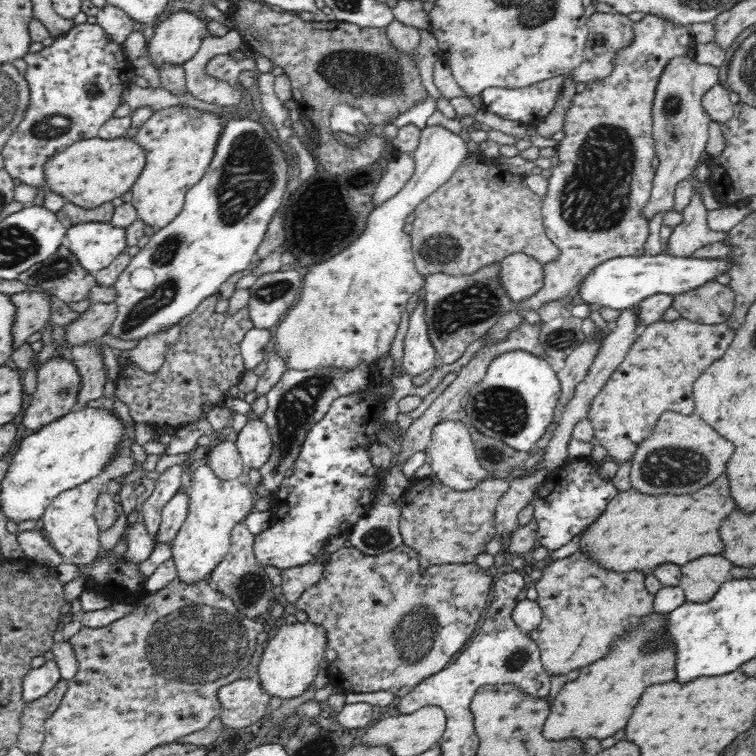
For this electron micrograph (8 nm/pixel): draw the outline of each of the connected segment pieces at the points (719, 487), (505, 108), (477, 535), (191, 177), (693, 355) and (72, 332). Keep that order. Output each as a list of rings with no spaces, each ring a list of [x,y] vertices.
[[[722,474],[722,476],[718,476],[712,484],[708,484],[708,486],[704,486],[702,490],[698,490],[698,492],[694,492],[694,494],[661,494],[661,495],[652,495],[652,494],[642,494],[638,489],[632,487],[626,491],[620,491],[608,504],[604,509],[604,512],[592,523],[590,526],[586,528],[584,534],[582,534],[580,540],[580,549],[592,559],[592,561],[596,561],[598,565],[612,571],[620,571],[620,572],[628,572],[628,571],[644,571],[644,574],[648,572],[652,572],[657,566],[666,564],[666,563],[674,563],[678,566],[682,566],[687,562],[690,562],[692,559],[698,558],[699,556],[704,555],[720,555],[720,552],[724,552],[724,541],[722,541],[722,537],[720,537],[720,524],[722,524],[722,520],[730,514],[730,512],[734,512],[736,510],[736,502],[732,500],[732,496],[730,496],[730,482],[728,482],[728,476],[726,474]]]
[[[554,76],[530,86],[490,87],[481,92],[486,112],[514,120],[528,126],[544,120],[554,108],[561,91],[563,76]]]
[[[496,474],[464,492],[452,492],[434,475],[414,480],[399,501],[399,529],[403,544],[418,552],[422,573],[434,564],[474,563],[478,554],[486,552],[486,545],[495,536],[496,506],[509,488],[510,480]]]
[[[176,105],[154,111],[148,121],[140,126],[133,142],[144,149],[145,165],[132,185],[131,203],[136,209],[137,218],[142,219],[146,226],[158,230],[178,216],[185,194],[206,174],[227,122],[224,114],[216,116],[216,113]]]
[[[682,317],[674,322],[659,321],[639,331],[627,358],[606,381],[588,410],[587,419],[593,424],[595,437],[614,462],[632,461],[638,445],[652,434],[664,412],[694,413],[694,381],[724,356],[735,332],[726,322],[702,325]]]
[[[116,301],[110,303],[92,303],[89,308],[79,314],[78,321],[65,326],[65,340],[73,346],[80,346],[86,342],[102,340],[112,327],[118,316]]]

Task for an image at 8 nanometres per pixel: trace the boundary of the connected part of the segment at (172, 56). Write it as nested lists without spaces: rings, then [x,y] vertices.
[[[176,11],[154,24],[154,35],[147,41],[145,52],[159,70],[164,64],[183,65],[200,48],[208,36],[207,22],[189,11]]]

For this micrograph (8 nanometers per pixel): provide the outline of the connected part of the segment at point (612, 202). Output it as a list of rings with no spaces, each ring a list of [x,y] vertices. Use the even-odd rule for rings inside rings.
[[[645,14],[642,20],[633,23],[633,31],[634,36],[632,42],[628,46],[617,50],[615,59],[613,60],[612,72],[603,79],[586,82],[585,89],[582,90],[582,92],[578,92],[573,95],[571,105],[568,107],[567,113],[565,114],[566,118],[564,120],[563,127],[565,135],[564,138],[559,141],[558,147],[556,148],[560,163],[558,166],[551,168],[552,174],[549,179],[547,179],[549,185],[547,193],[543,196],[543,206],[541,210],[546,234],[548,235],[548,238],[552,240],[552,243],[556,243],[556,246],[558,246],[558,249],[560,249],[560,256],[558,256],[556,260],[552,260],[552,262],[548,262],[543,265],[544,284],[542,288],[540,288],[536,294],[524,299],[523,302],[520,301],[520,304],[516,306],[515,310],[513,309],[510,312],[506,312],[504,317],[500,318],[500,321],[494,327],[491,327],[490,330],[488,330],[490,335],[486,344],[498,344],[498,342],[504,342],[504,340],[506,340],[506,336],[508,336],[512,330],[516,330],[516,327],[520,326],[520,324],[524,322],[523,316],[521,315],[523,311],[530,308],[537,311],[544,303],[562,298],[564,295],[568,294],[569,290],[574,288],[574,286],[580,285],[583,278],[586,277],[587,274],[590,274],[592,269],[596,268],[596,266],[602,264],[602,262],[609,261],[610,259],[616,257],[645,254],[644,242],[646,242],[646,239],[648,238],[648,222],[650,220],[646,220],[641,215],[641,210],[650,198],[655,176],[655,170],[652,167],[652,160],[654,160],[656,153],[654,139],[652,136],[653,119],[651,115],[655,88],[658,84],[658,81],[660,80],[662,71],[664,68],[666,68],[667,62],[671,58],[674,58],[678,55],[693,55],[695,42],[689,27],[684,25],[676,25],[676,23],[672,23],[672,21],[668,21],[668,19],[658,17],[654,14]]]

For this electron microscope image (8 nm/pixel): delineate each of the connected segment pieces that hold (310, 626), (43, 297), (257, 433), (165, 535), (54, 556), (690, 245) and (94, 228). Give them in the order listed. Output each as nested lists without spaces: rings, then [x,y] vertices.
[[[281,621],[274,638],[265,646],[258,665],[258,681],[262,689],[270,695],[282,700],[300,696],[315,679],[324,665],[324,654],[328,646],[326,629],[312,621],[287,624]]]
[[[34,289],[9,296],[10,301],[16,305],[12,330],[15,350],[26,343],[30,336],[51,323],[52,296],[49,291],[40,292]]]
[[[250,418],[237,434],[235,443],[244,466],[250,469],[260,469],[272,455],[272,435],[260,418]]]
[[[179,491],[166,502],[162,508],[160,526],[155,534],[156,544],[169,542],[173,545],[174,538],[180,530],[182,523],[188,516],[189,496],[186,491]]]
[[[34,528],[32,530],[18,530],[16,534],[18,544],[27,558],[47,567],[56,568],[62,563],[61,554],[44,539],[41,531]]]
[[[700,191],[692,192],[689,204],[683,210],[682,222],[673,226],[667,246],[664,247],[670,255],[692,257],[692,253],[697,248],[724,241],[724,238],[728,236],[728,231],[710,230],[707,223],[709,210],[704,207],[700,196]]]
[[[85,222],[82,224],[68,225],[63,236],[62,245],[66,245],[78,261],[89,273],[102,271],[116,260],[116,256],[124,250],[129,250],[126,244],[126,229],[116,227],[110,222]]]

